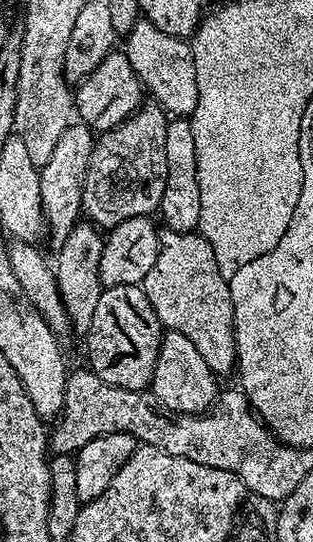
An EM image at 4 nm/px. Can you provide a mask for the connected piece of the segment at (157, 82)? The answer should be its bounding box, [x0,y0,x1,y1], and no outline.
[126,20,198,116]

